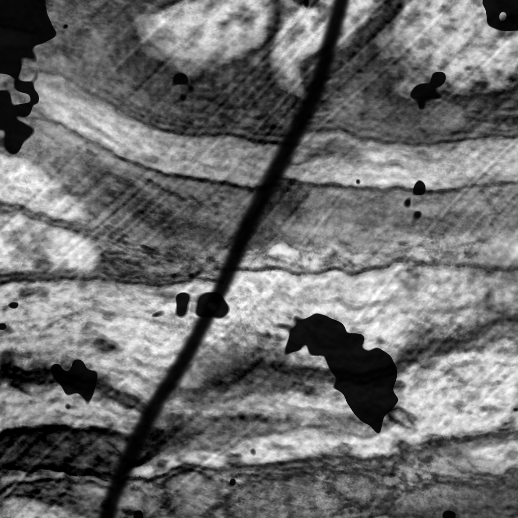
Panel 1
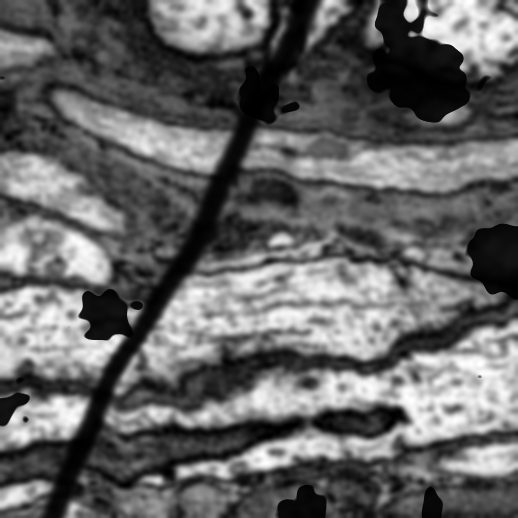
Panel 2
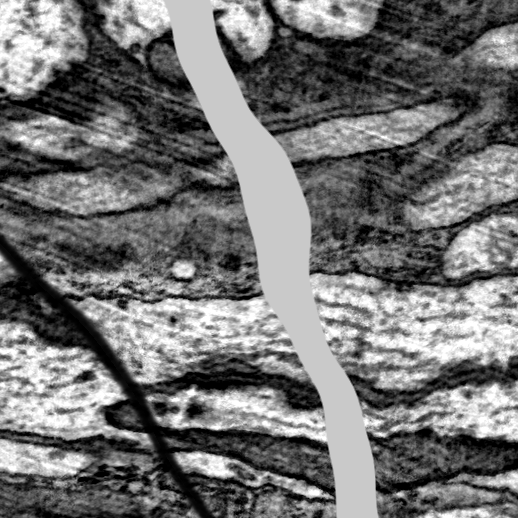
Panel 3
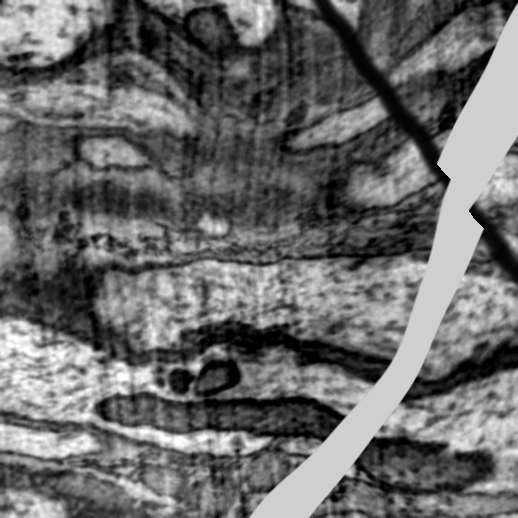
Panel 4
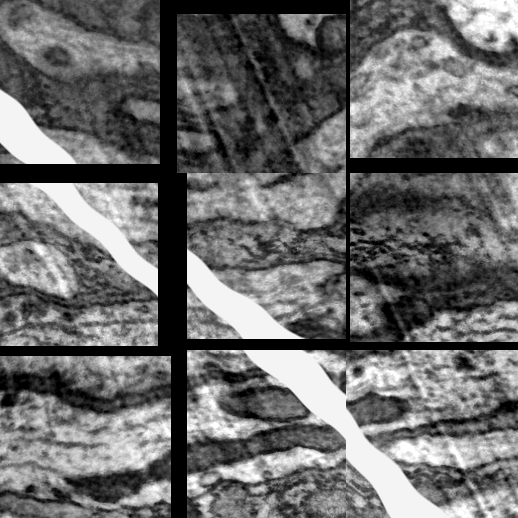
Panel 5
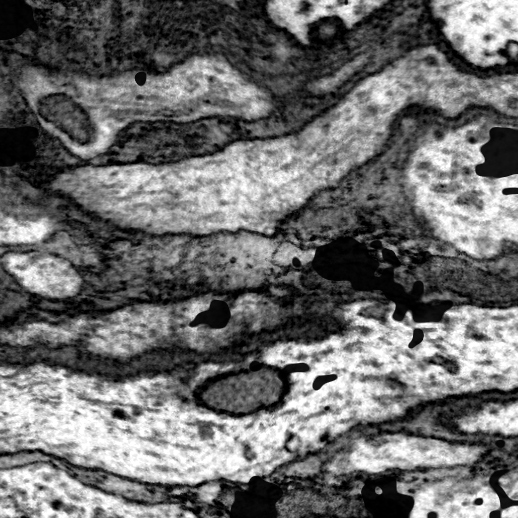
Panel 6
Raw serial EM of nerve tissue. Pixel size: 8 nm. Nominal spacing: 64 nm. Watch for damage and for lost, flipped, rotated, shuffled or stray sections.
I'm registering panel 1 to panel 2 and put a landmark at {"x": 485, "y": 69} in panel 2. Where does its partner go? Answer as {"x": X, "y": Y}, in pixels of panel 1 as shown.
{"x": 495, "y": 78}

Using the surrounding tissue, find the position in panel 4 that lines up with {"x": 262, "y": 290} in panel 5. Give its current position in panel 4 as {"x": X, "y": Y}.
{"x": 261, "y": 288}

